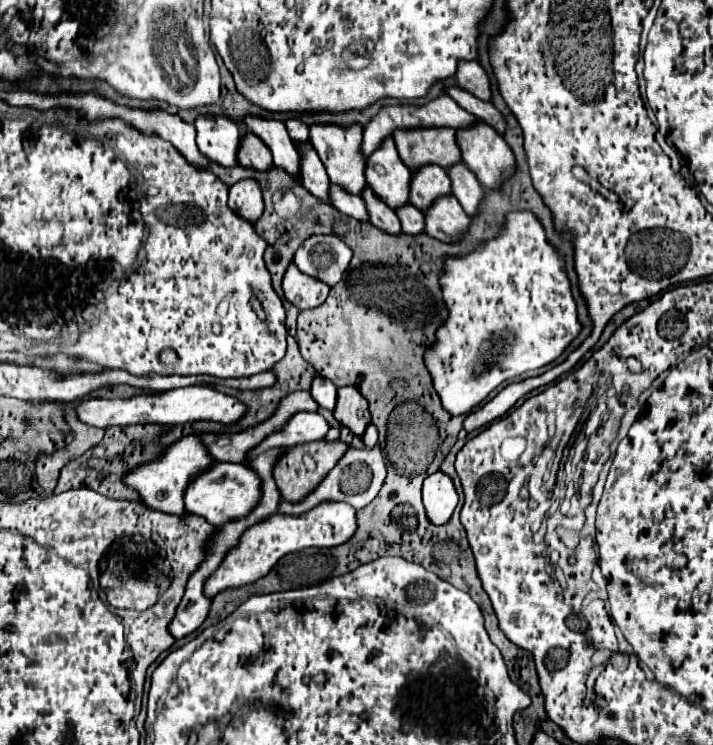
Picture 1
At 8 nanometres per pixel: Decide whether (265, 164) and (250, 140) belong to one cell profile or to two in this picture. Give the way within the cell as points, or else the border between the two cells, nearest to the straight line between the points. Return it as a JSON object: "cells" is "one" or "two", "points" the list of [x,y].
{"cells":"one","points":[[253,155]]}

